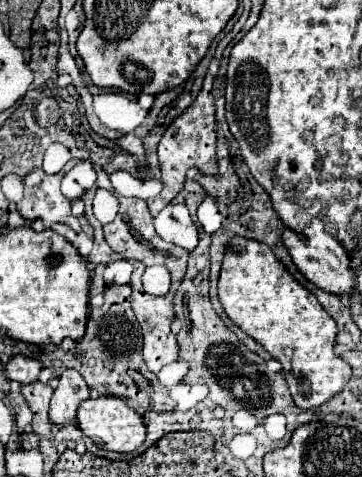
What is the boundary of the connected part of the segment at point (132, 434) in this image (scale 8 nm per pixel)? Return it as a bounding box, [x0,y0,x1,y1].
[77,396,145,452]

